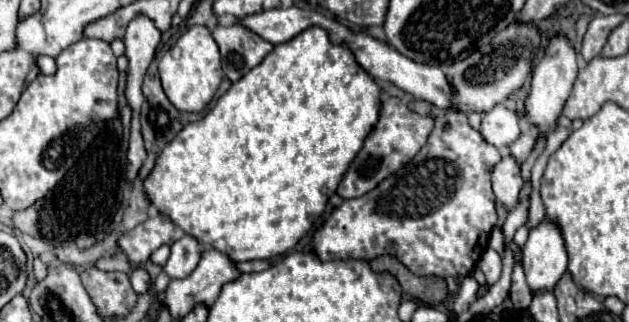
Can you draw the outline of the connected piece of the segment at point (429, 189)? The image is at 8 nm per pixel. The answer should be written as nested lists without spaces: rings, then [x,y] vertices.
[[[453,109],[435,117],[435,127],[425,147],[413,157],[409,165],[389,175],[381,185],[363,197],[345,199],[325,223],[313,233],[311,249],[319,261],[331,259],[361,259],[373,261],[381,255],[397,257],[411,273],[419,277],[467,277],[473,273],[477,261],[487,249],[491,229],[497,223],[495,197],[491,189],[491,169],[501,159],[497,147],[489,145],[483,135],[469,127],[467,115]]]

